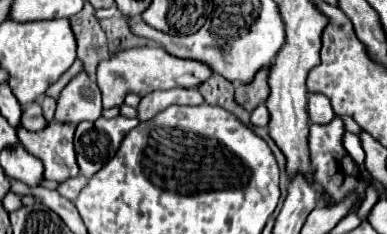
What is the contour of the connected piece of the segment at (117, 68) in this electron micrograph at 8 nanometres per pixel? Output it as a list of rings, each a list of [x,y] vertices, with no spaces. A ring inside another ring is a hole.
[[[142,46],[142,48],[122,50],[120,54],[100,62],[96,82],[102,92],[102,108],[112,108],[112,106],[120,106],[124,102],[124,96],[128,94],[146,96],[154,90],[196,88],[200,86],[200,82],[206,82],[210,76],[212,76],[212,70],[204,62],[176,58],[160,46]]]

